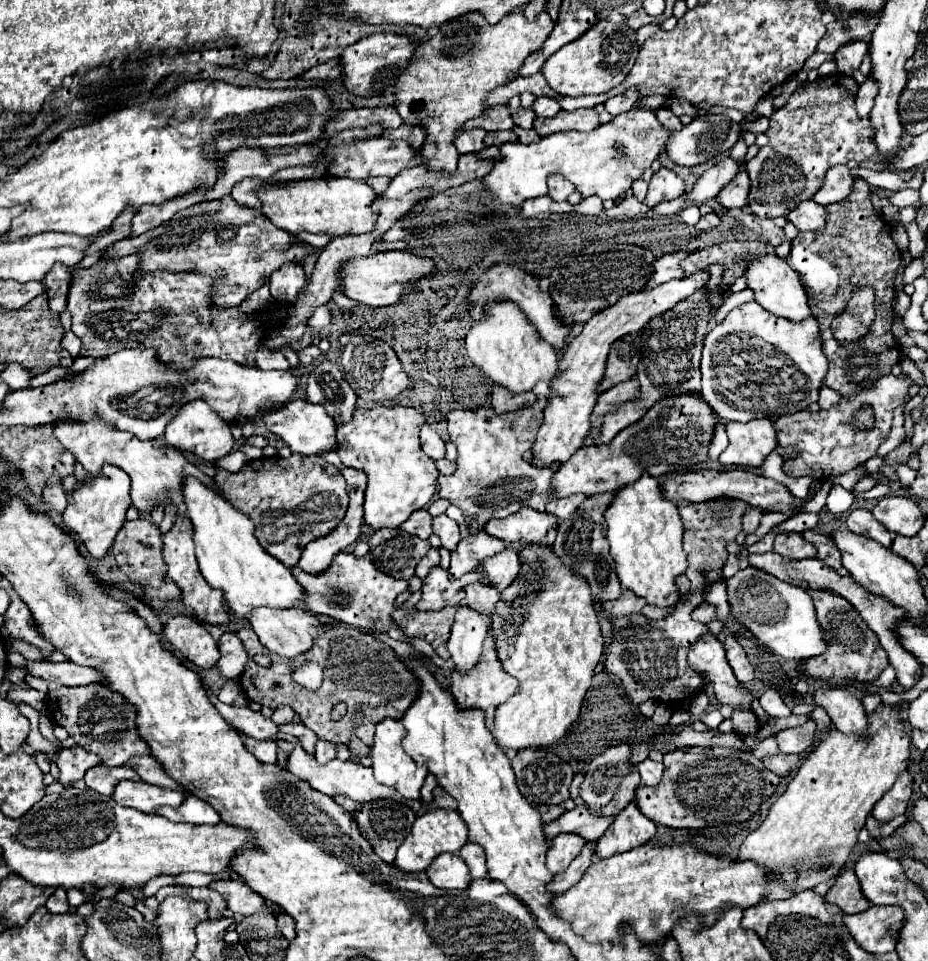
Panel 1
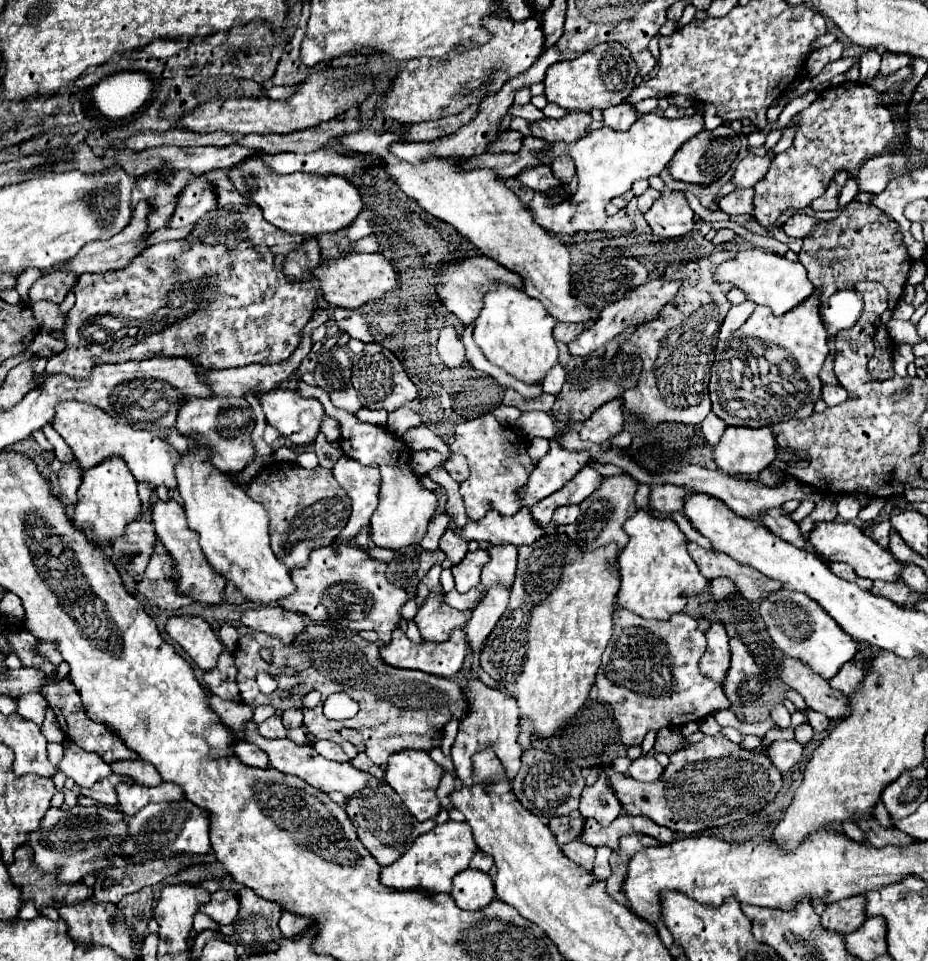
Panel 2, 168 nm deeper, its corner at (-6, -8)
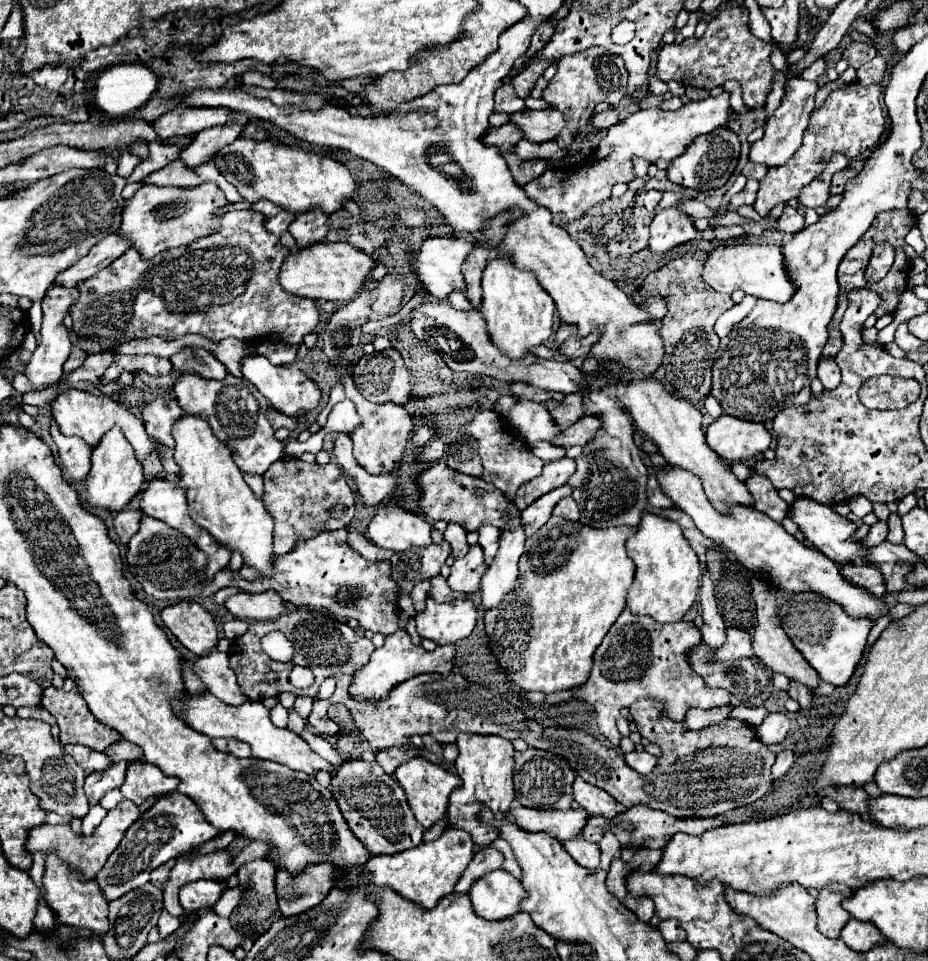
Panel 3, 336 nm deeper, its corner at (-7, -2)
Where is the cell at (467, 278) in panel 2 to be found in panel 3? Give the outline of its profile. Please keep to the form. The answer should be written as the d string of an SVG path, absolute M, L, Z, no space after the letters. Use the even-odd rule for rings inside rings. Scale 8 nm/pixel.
M431 237L431 239L425 239L421 243L417 253L413 253L413 265L411 267L413 267L419 283L425 287L427 293L431 293L435 299L447 299L447 295L451 291L463 293L465 279L461 275L461 265L473 247L475 245L471 241L465 241L459 237Z

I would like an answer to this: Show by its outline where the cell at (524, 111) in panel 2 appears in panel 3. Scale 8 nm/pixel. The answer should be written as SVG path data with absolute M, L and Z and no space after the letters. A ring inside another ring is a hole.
M501 85L495 91L495 113L517 113L517 111L525 111L525 103L519 95L515 95L513 85Z

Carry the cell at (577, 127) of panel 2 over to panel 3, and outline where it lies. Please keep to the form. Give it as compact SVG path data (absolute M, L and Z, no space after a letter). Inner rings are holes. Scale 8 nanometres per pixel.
M543 109L543 111L523 111L509 115L511 123L515 123L527 141L543 143L553 141L559 131L565 127L565 117L557 109Z

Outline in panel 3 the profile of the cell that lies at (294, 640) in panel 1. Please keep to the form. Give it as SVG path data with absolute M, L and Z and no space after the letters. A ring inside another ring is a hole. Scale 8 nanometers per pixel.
M239 591L225 599L225 609L233 617L249 621L273 621L287 611L283 599L273 591L269 593Z

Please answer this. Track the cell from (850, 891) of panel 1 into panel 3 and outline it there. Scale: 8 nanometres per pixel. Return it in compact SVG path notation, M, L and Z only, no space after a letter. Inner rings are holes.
M835 883L819 889L819 895L817 895L817 915L819 915L817 929L825 937L835 939L839 935L839 931L845 927L845 923L851 919L849 913L841 907L841 901L849 895L851 895L849 889L839 889Z

